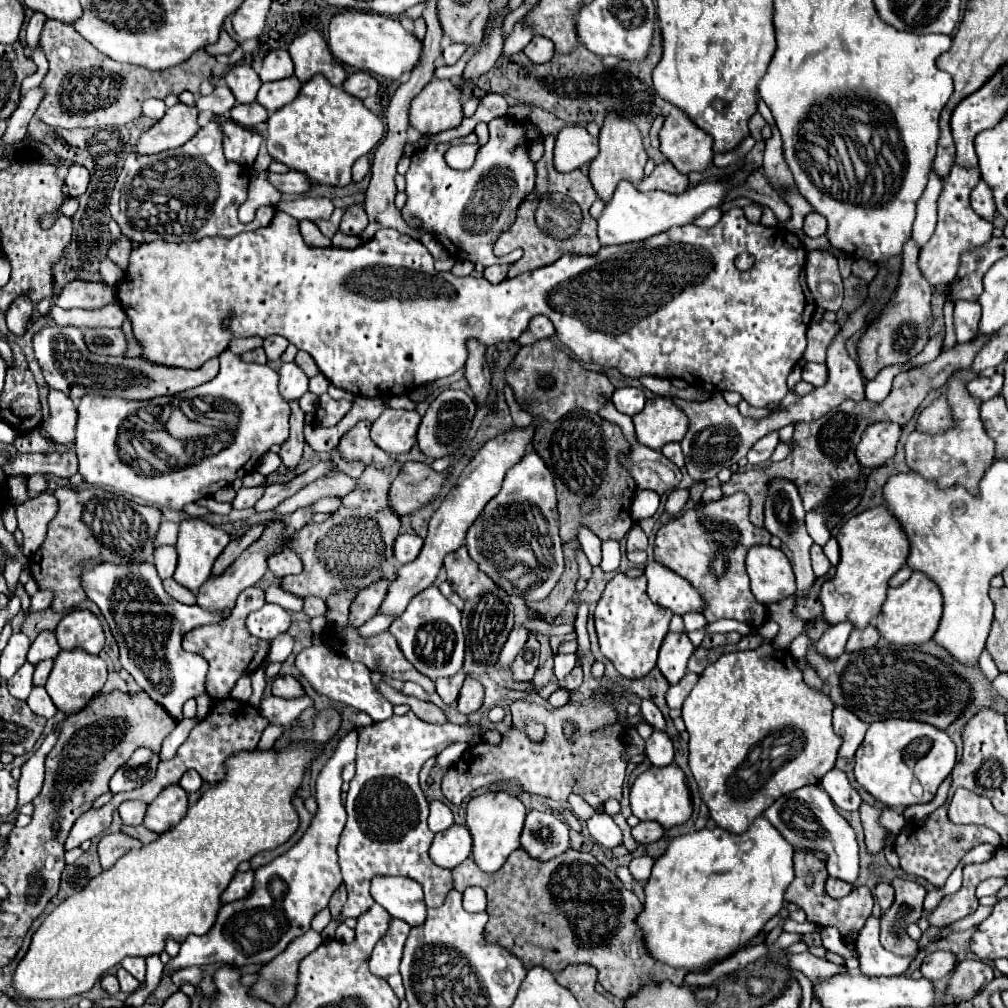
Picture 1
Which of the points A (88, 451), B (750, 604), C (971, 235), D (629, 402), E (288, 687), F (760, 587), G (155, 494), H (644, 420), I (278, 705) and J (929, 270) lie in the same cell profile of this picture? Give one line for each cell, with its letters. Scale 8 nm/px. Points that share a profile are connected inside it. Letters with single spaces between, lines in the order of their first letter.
A G
B
C J
D
E
F
H
I

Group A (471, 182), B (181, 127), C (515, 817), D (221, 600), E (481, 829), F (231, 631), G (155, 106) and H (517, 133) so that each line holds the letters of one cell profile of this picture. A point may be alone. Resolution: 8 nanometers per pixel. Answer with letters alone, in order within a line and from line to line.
A H
B
C E
D
F
G

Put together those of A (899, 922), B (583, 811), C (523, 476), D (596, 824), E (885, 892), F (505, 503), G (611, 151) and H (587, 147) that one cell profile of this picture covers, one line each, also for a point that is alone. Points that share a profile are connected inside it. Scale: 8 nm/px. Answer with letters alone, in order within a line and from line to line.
A
B
C F
D
E
G
H

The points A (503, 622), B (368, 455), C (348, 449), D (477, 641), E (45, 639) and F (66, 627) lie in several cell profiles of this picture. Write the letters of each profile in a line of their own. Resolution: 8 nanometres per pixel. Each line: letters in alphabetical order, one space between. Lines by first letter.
A D
B C
E
F

